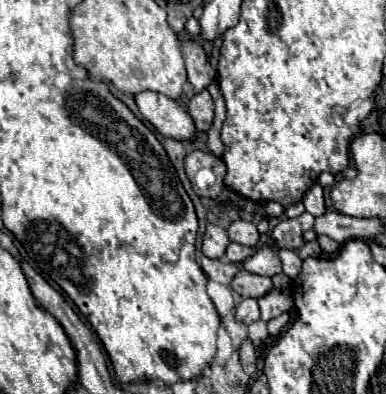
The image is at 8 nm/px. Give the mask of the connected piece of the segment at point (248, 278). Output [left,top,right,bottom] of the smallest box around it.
[232,269,274,299]

